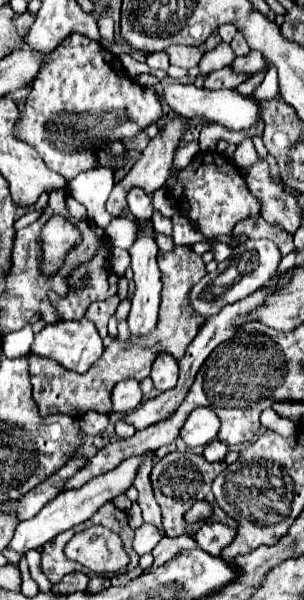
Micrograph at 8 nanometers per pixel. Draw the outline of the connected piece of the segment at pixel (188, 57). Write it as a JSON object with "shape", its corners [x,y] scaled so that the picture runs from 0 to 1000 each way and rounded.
{"shape":[[[697,57],[697,60],[691,60],[671,73],[658,73],[658,77],[559,77],[559,80],[546,80],[546,87],[553,87],[553,93],[559,93],[559,107],[625,117],[625,113],[651,113],[658,97],[664,97],[678,87],[704,83],[724,70],[730,70],[730,63],[724,63],[717,57]]]}

